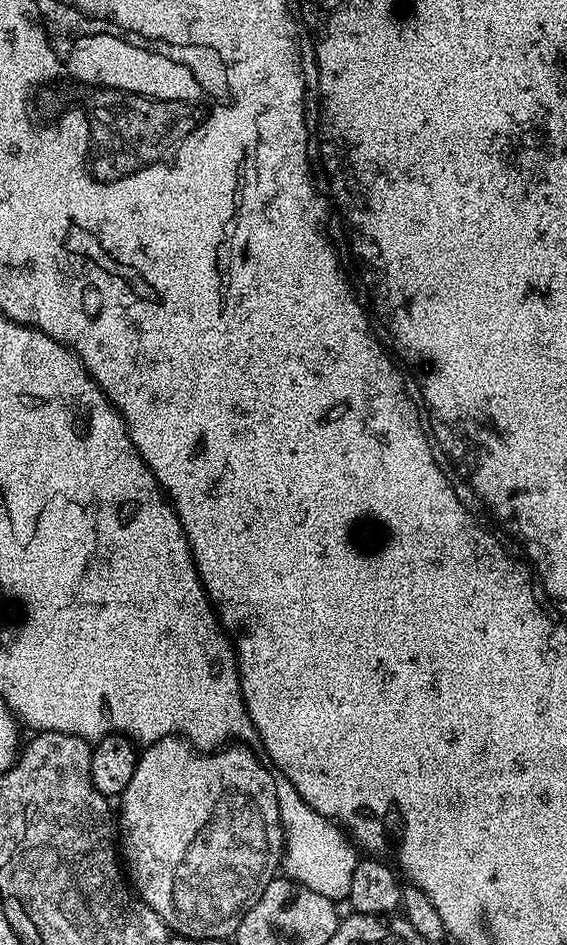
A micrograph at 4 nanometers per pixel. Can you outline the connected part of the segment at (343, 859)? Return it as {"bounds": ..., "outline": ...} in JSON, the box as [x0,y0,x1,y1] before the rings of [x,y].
{"bounds":[282,820,357,902],"outline":[[[328,820],[328,828],[290,828],[284,832],[282,868],[286,870],[285,875],[333,902],[347,899],[357,859],[357,847],[332,820]]]}

